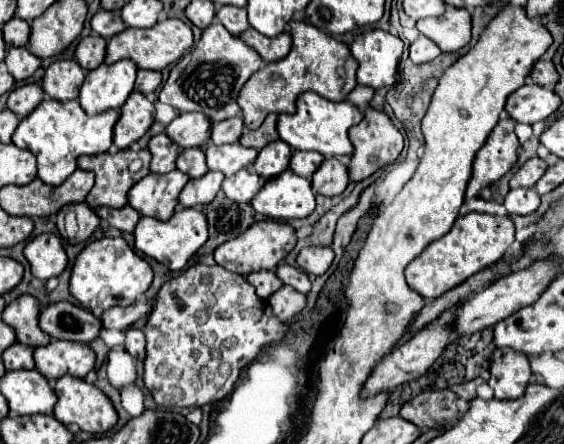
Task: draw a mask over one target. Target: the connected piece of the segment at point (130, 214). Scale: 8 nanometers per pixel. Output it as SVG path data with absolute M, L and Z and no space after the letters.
M124 205L124 207L120 207L120 209L114 209L114 207L98 207L98 209L94 209L104 221L108 221L112 227L116 227L116 229L120 229L120 231L128 231L128 233L132 233L134 231L134 227L138 225L138 221L140 221L140 213L134 209L134 207L130 207L130 205Z

